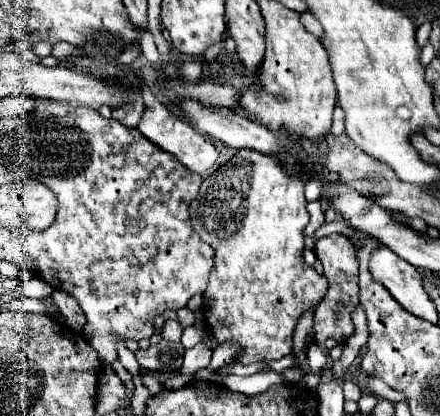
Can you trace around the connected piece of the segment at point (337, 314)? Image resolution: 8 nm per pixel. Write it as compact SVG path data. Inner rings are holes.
M327 235L317 241L315 245L315 255L323 263L325 277L329 281L327 295L315 309L315 325L313 325L313 335L317 335L317 343L323 343L327 337L333 337L335 341L343 343L351 333L355 333L355 325L351 325L351 313L355 305L359 305L359 285L357 285L357 273L359 273L359 263L355 257L355 247L351 241L343 235Z

